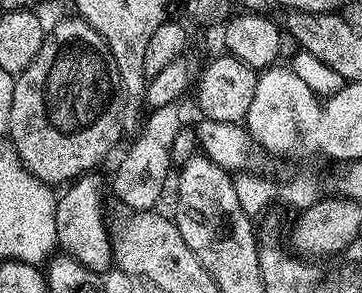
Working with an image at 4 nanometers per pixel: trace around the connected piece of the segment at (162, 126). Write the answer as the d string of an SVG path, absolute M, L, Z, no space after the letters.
M162 106L148 113L144 120L135 143L123 154L115 175L109 178L109 190L124 202L128 211L155 210L158 207L159 197L163 194L163 185L167 182L167 173L173 170L171 149L173 139L185 124L185 118L179 115L179 106Z

